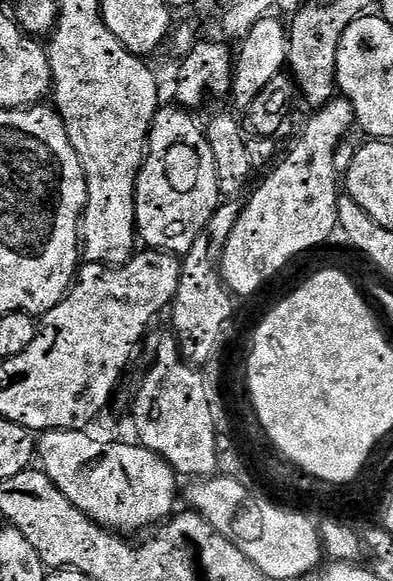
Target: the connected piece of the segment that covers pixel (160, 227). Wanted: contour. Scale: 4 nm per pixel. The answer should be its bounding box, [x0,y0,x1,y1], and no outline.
[136,107,222,255]

